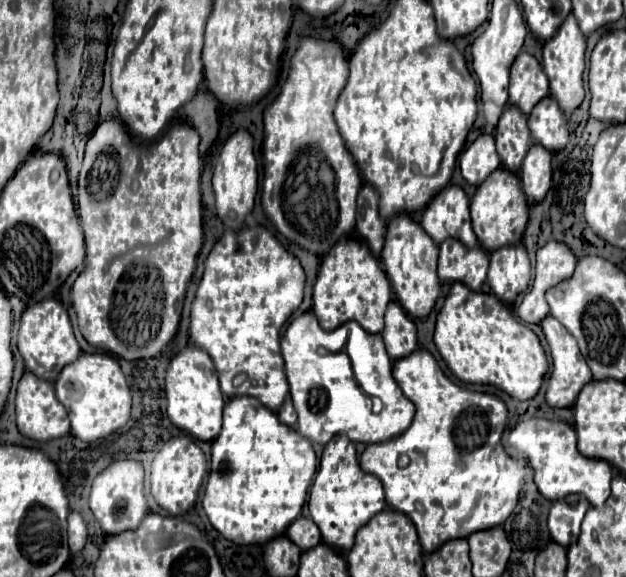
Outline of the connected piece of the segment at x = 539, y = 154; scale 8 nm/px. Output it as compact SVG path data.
M539 144L531 146L521 168L521 186L531 204L537 204L545 198L551 188L551 152L539 148Z

